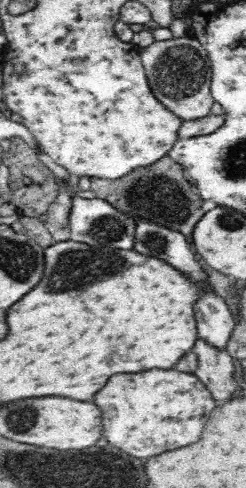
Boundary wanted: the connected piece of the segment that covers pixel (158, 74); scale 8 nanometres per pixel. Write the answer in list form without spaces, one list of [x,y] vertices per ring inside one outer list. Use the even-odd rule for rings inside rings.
[[[194,36],[155,40],[151,45],[140,50],[151,89],[171,111],[184,120],[195,120],[212,114],[212,105],[216,102],[210,92],[212,69],[206,49]]]

